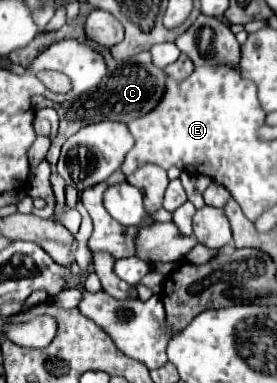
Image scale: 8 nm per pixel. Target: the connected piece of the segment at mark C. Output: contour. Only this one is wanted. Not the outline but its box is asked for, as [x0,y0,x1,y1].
[45,48,165,166]

